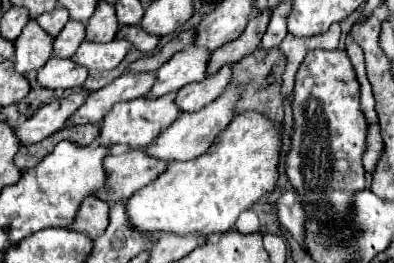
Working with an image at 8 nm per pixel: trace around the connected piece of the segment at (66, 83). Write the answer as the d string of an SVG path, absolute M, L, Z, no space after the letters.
M50 57L48 63L38 71L36 79L44 89L52 91L66 91L66 89L76 89L82 87L86 81L88 71L70 59L56 59Z

